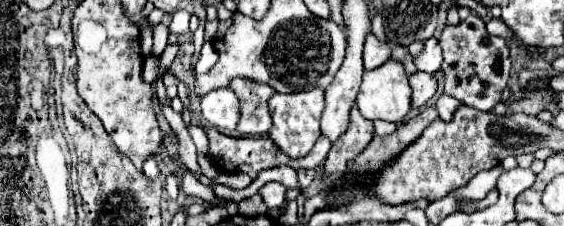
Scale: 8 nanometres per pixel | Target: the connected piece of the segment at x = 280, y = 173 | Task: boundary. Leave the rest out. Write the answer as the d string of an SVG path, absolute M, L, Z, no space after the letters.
M279 165L279 167L273 167L273 169L261 171L261 173L253 179L253 183L251 183L247 189L243 189L243 197L255 195L255 193L261 189L261 185L265 185L267 181L279 181L279 183L283 183L287 189L299 189L297 171L291 169L291 167L287 167L287 165Z

